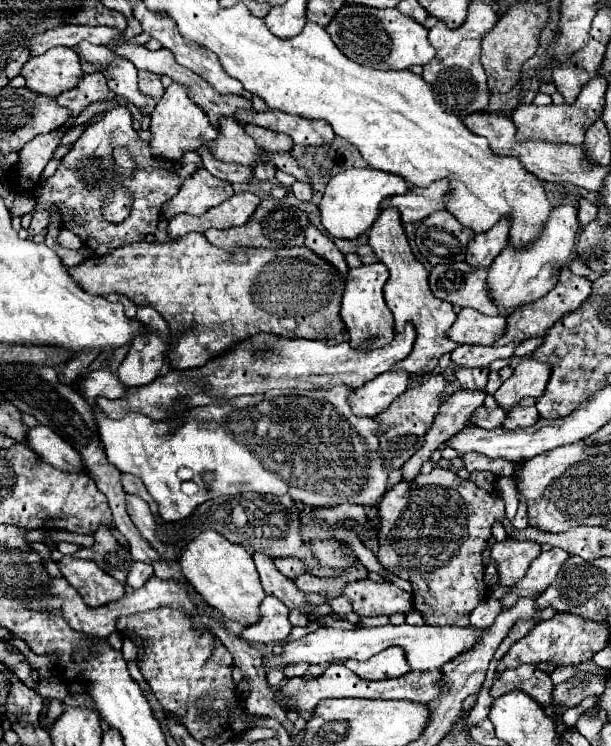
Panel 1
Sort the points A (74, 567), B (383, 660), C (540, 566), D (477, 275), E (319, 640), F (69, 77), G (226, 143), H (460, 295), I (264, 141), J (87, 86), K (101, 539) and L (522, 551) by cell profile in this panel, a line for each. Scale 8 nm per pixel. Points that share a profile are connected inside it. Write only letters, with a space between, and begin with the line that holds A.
A
B
C
D H
E
F
G
I
J
K
L

